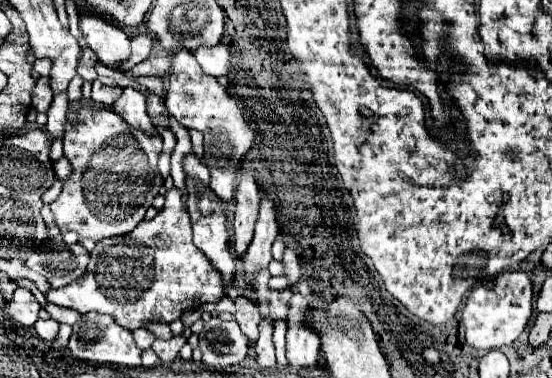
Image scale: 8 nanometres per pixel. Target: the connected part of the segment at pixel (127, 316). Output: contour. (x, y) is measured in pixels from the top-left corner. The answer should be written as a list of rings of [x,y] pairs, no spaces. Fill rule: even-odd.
[[[180,190],[166,192],[166,206],[152,220],[142,220],[134,232],[96,242],[90,252],[90,264],[76,282],[58,290],[46,290],[46,302],[78,310],[110,314],[128,330],[146,326],[146,320],[178,320],[184,310],[198,308],[222,298],[222,278],[214,272],[210,260],[198,252],[192,242],[192,226],[182,202]],[[150,262],[154,276],[150,276]]]

